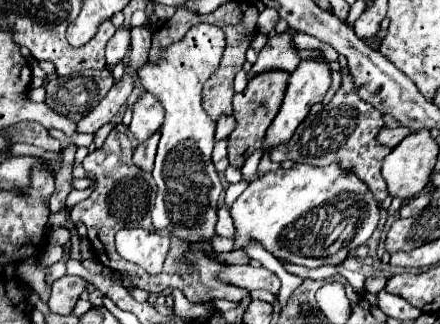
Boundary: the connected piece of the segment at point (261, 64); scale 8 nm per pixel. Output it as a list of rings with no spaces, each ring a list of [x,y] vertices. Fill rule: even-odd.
[[[290,27],[284,33],[276,33],[268,37],[268,43],[264,45],[264,49],[260,51],[256,63],[252,65],[252,71],[248,73],[250,77],[262,71],[270,71],[270,69],[284,69],[284,71],[294,71],[298,67],[300,53],[296,49],[294,43],[294,35],[296,31]]]

